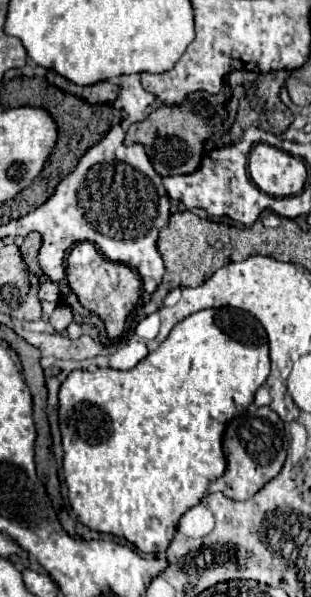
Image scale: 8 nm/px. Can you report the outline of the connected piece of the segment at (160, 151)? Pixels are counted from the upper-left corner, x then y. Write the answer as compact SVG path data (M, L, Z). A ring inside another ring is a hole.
M194 92L180 106L160 106L146 120L132 124L126 132L124 144L134 144L134 142L142 144L154 170L160 176L190 174L200 166L204 140L214 132L216 124L226 118L224 104L226 104L224 92L220 94Z

